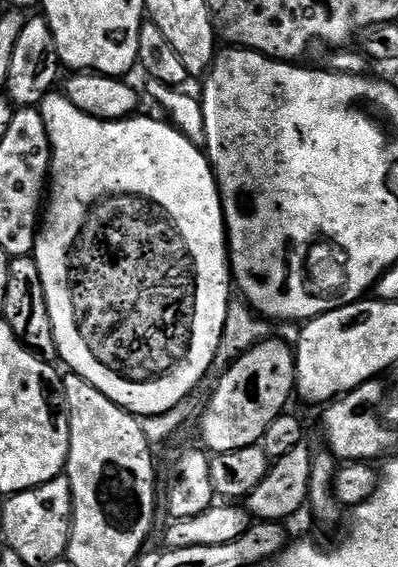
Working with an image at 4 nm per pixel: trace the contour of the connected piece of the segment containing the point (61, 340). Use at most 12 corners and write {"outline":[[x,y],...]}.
{"outline":[[52,92],[33,257],[59,362],[194,394],[233,279],[211,161]]}

